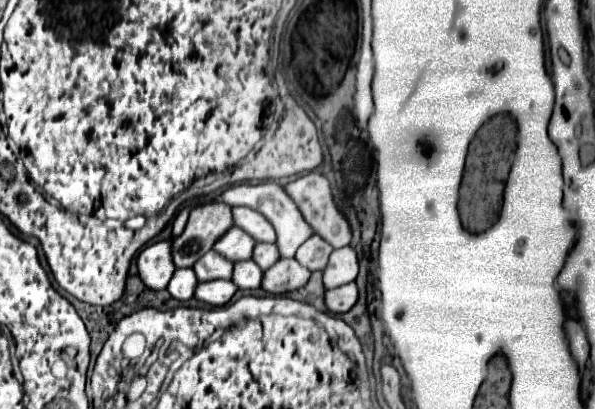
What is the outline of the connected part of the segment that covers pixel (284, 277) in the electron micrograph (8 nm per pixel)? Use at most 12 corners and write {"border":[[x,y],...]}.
{"border":[[296,258],[266,270],[262,288],[286,294],[306,286],[312,272]]}

